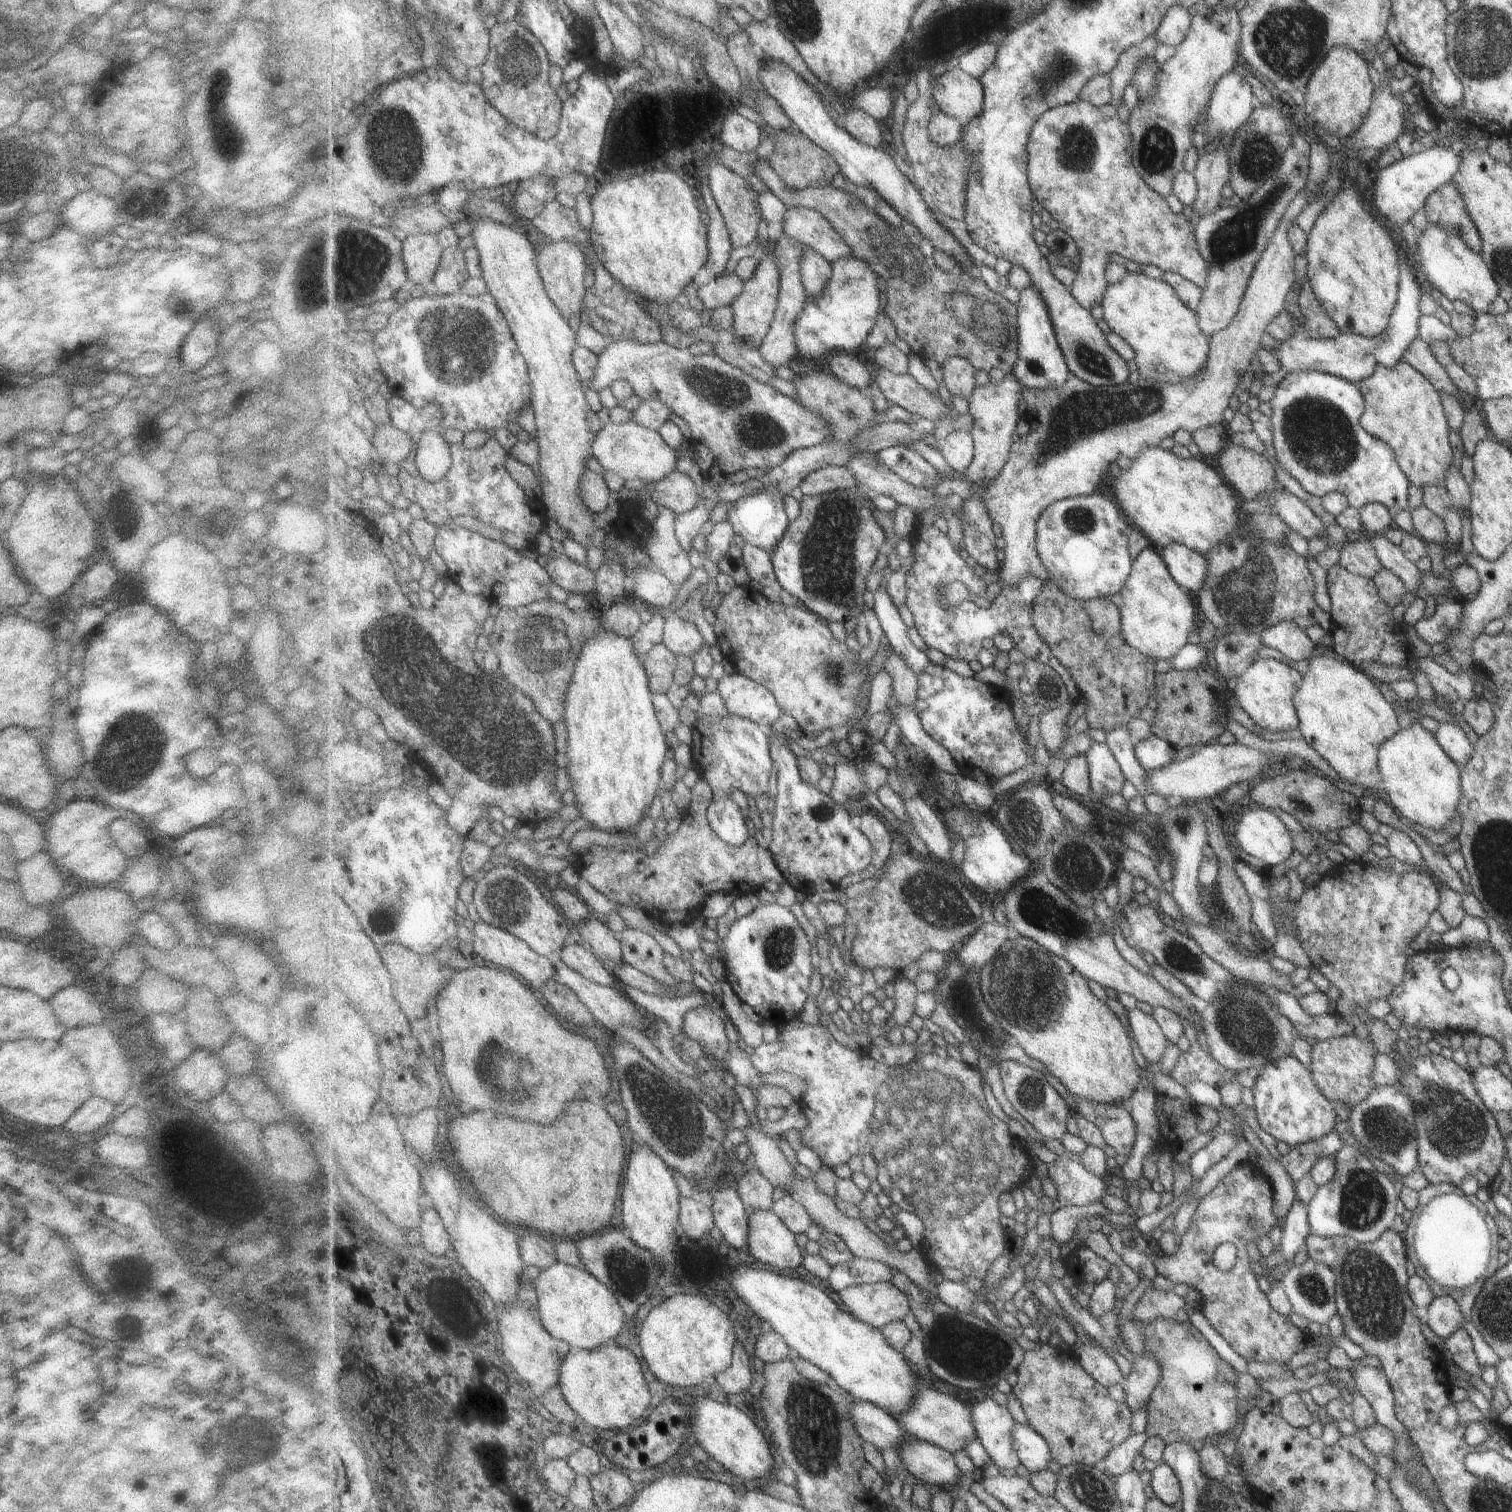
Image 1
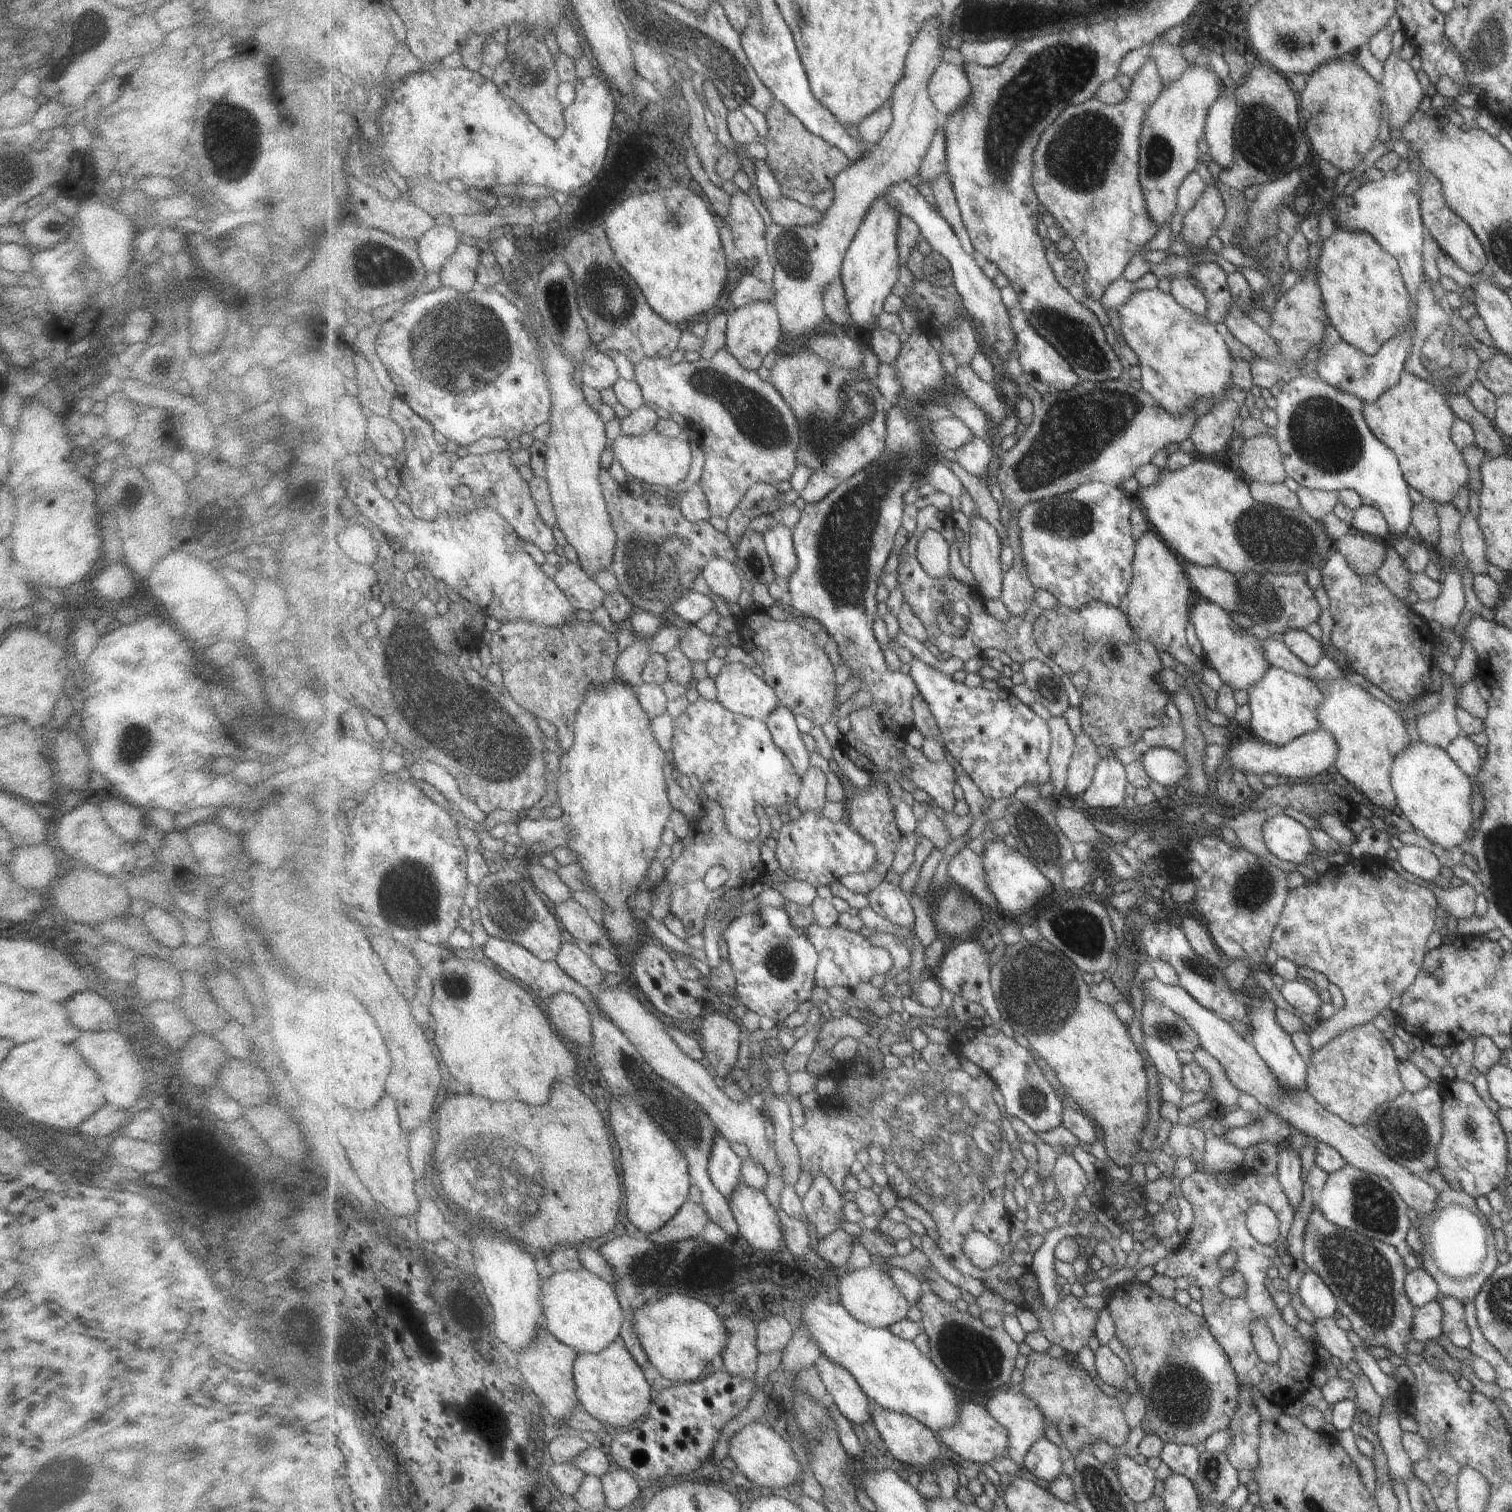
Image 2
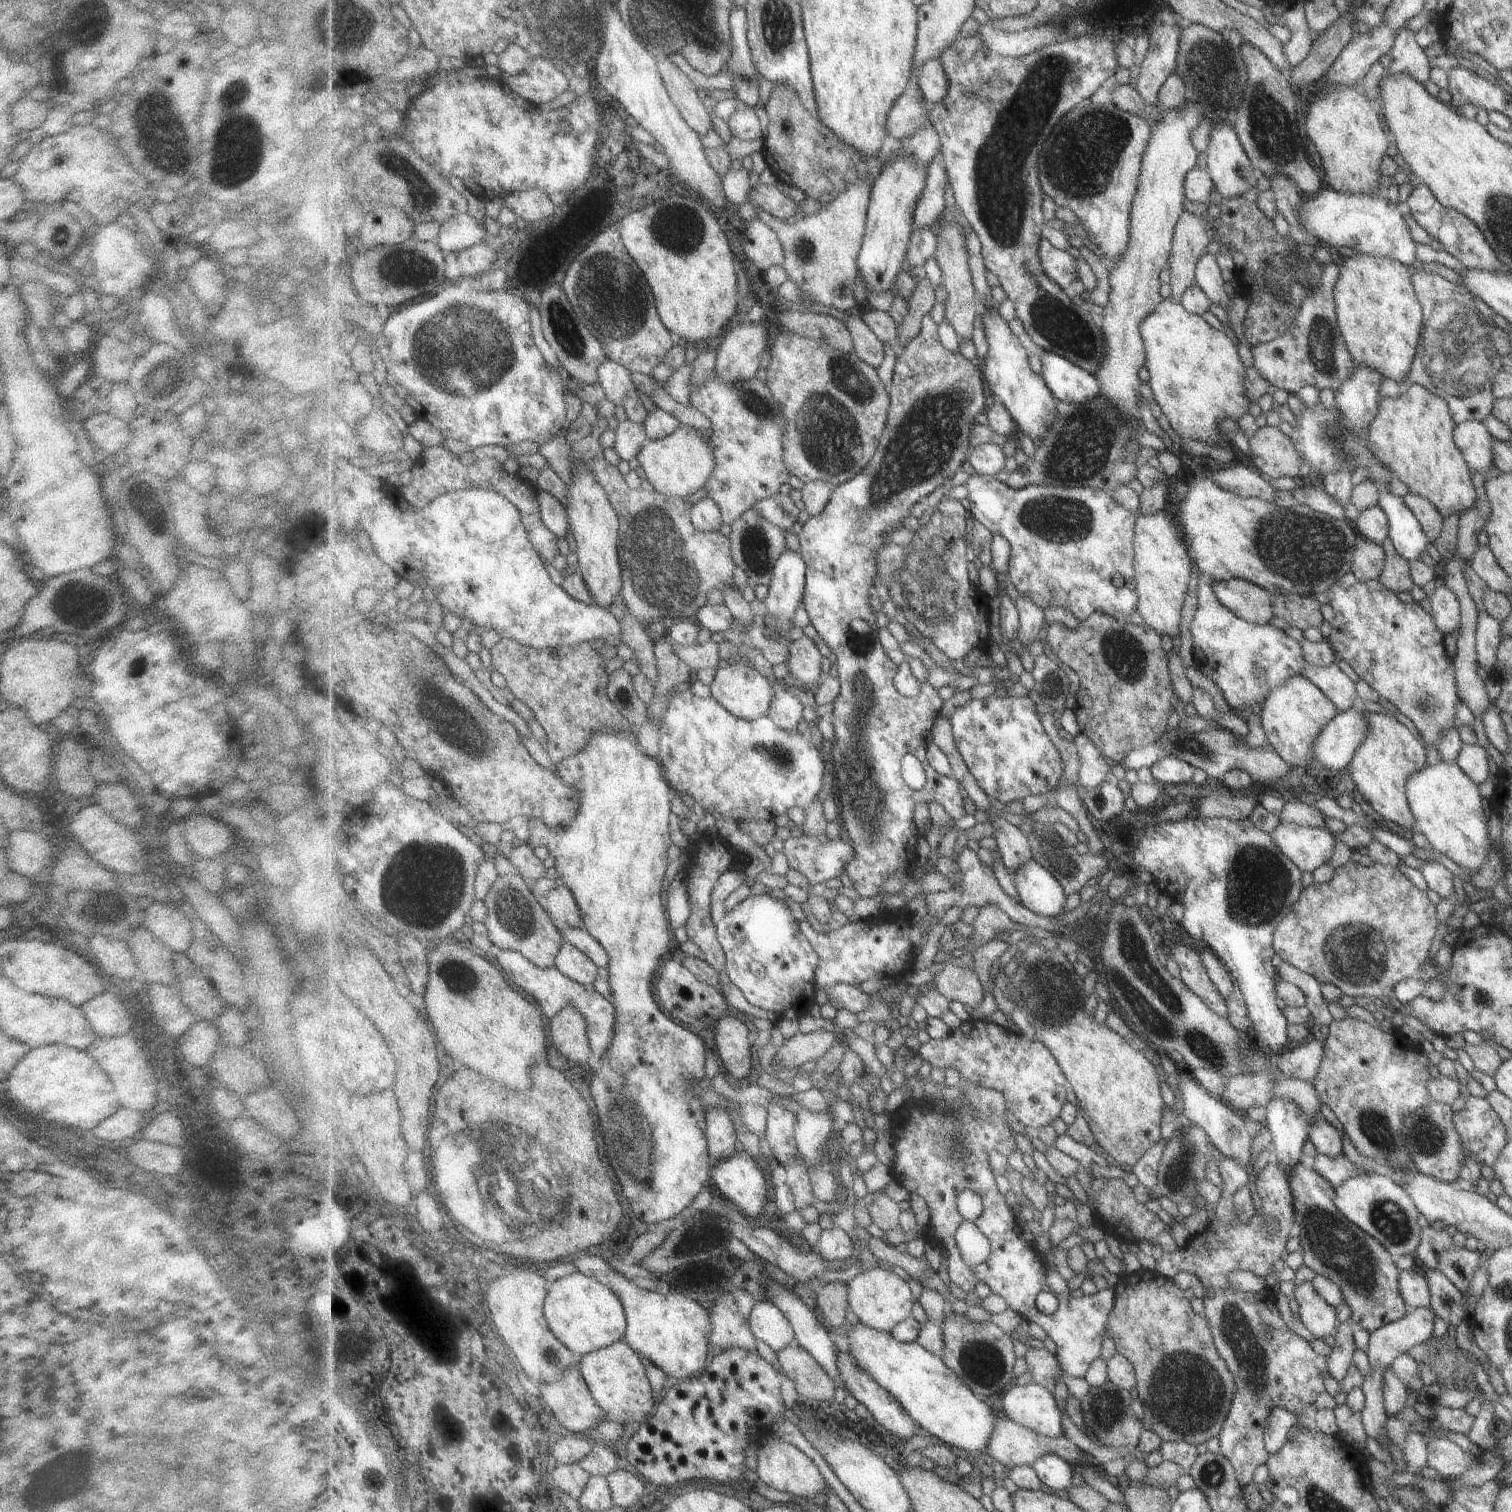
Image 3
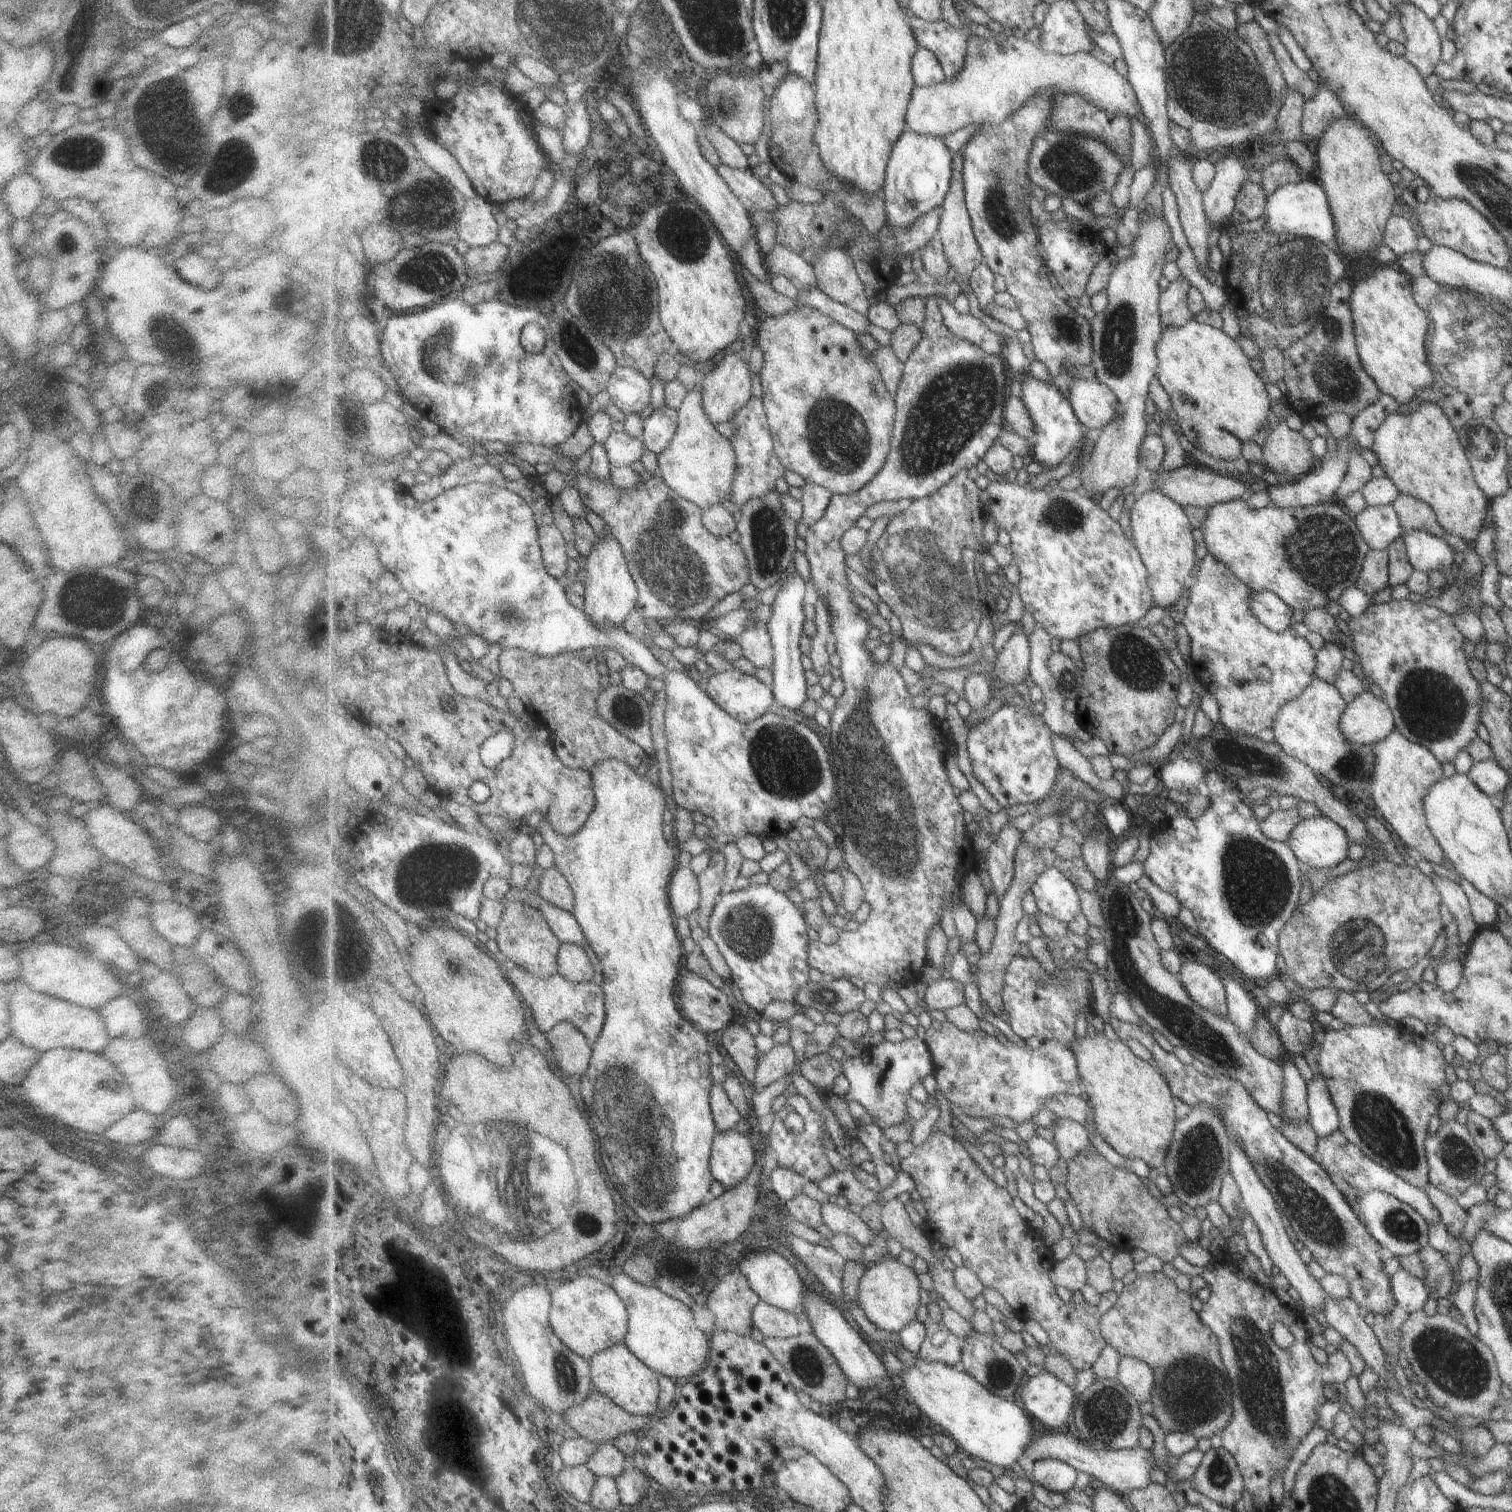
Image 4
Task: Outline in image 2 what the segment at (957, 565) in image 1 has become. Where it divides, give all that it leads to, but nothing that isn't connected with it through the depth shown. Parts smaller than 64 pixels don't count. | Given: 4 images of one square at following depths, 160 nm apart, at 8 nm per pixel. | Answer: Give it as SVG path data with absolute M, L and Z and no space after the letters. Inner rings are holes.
M920 506L918 512L918 523L913 536L907 541L906 545L901 549L900 563L898 564L897 579L904 598L907 598L907 604L911 606L911 610L923 622L929 641L937 647L940 652L947 652L952 657L960 659L963 662L971 660L971 658L981 656L981 652L985 648L999 648L1009 657L1022 664L1030 659L1041 660L1047 664L1059 677L1063 678L1063 682L1067 685L1066 692L1071 706L1081 706L1081 694L1075 687L1072 679L1055 663L1051 656L1047 656L1041 648L1039 648L1033 634L1033 624L1035 620L1047 610L1047 608L1055 608L1057 606L1057 598L1043 588L1035 588L1035 600L1031 602L1029 610L1023 616L1015 616L1010 614L1007 620L999 620L995 616L991 616L983 602L983 595L974 587L969 587L963 582L956 580L952 575L947 574L945 577L933 577L927 574L923 566L917 559L917 550L923 534L928 530L938 530L945 528L945 520L941 516L945 516L946 512L941 512L935 506Z

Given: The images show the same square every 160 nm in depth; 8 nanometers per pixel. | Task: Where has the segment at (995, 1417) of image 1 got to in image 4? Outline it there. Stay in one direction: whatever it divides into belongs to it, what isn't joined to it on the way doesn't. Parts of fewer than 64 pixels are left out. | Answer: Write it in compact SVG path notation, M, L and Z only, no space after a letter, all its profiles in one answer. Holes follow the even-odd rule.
M1041 1370L1037 1376L1026 1378L1019 1390L1018 1401L1031 1418L1043 1426L1059 1429L1073 1420L1078 1396L1075 1388L1050 1371Z

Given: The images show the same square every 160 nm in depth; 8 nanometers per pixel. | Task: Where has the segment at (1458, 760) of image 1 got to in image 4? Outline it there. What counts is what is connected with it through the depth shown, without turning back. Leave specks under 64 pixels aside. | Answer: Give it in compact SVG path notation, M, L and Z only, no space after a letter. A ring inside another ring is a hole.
M1492 757L1485 760L1473 760L1465 776L1480 792L1489 797L1497 796L1499 792L1506 790L1510 780L1508 773L1498 766Z

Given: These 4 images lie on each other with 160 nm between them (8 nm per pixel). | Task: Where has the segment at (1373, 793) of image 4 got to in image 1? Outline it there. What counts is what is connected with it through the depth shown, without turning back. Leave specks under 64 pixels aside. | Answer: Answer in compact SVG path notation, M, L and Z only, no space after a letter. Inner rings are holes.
M1313 656L1308 659L1308 667L1301 673L1301 684L1295 688L1291 696L1291 704L1297 716L1297 730L1309 747L1331 767L1339 779L1355 784L1372 792L1379 789L1379 772L1377 772L1377 748L1383 740L1393 736L1399 729L1397 715L1392 706L1383 698L1378 690L1378 683L1364 674L1358 667L1331 656Z

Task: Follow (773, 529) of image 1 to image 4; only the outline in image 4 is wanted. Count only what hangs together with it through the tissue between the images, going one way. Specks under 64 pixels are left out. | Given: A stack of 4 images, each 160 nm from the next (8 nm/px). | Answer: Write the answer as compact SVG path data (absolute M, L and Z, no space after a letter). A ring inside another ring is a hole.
M794 570L781 582L779 592L775 594L771 606L771 618L769 618L768 632L773 648L773 667L771 688L774 694L776 706L798 711L803 702L807 700L807 682L805 682L805 668L801 664L801 638L803 638L803 626L805 626L805 614L803 614L803 598L805 598L805 582Z

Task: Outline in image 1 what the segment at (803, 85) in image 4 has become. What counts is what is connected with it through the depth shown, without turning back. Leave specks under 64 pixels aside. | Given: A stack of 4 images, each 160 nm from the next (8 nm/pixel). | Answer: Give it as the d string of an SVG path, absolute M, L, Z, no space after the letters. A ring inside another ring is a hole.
M793 127L791 132L787 130L775 130L774 137L771 138L776 150L767 158L769 164L779 178L783 178L783 182L793 188L793 190L805 190L809 187L821 187L837 177L839 172L842 172L835 158L825 152L823 148L819 148L814 144L803 132L800 132L796 127Z

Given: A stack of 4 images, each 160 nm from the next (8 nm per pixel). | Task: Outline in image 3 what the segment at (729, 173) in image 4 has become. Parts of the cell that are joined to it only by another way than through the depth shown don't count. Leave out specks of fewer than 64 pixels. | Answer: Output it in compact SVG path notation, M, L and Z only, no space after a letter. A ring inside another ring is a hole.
M759 184L750 191L751 202L769 212L772 216L780 220L787 221L799 212L799 204L795 204L785 192L782 192L779 185L771 186Z

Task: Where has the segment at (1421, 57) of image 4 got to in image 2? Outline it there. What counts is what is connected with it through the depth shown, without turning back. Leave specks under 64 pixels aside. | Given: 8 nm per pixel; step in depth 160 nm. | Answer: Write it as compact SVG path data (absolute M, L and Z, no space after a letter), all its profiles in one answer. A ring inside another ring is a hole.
M1401 31L1391 34L1391 54L1383 62L1382 76L1378 83L1382 91L1380 100L1388 110L1387 127L1399 132L1424 95L1409 61L1397 57L1403 42L1405 38Z

